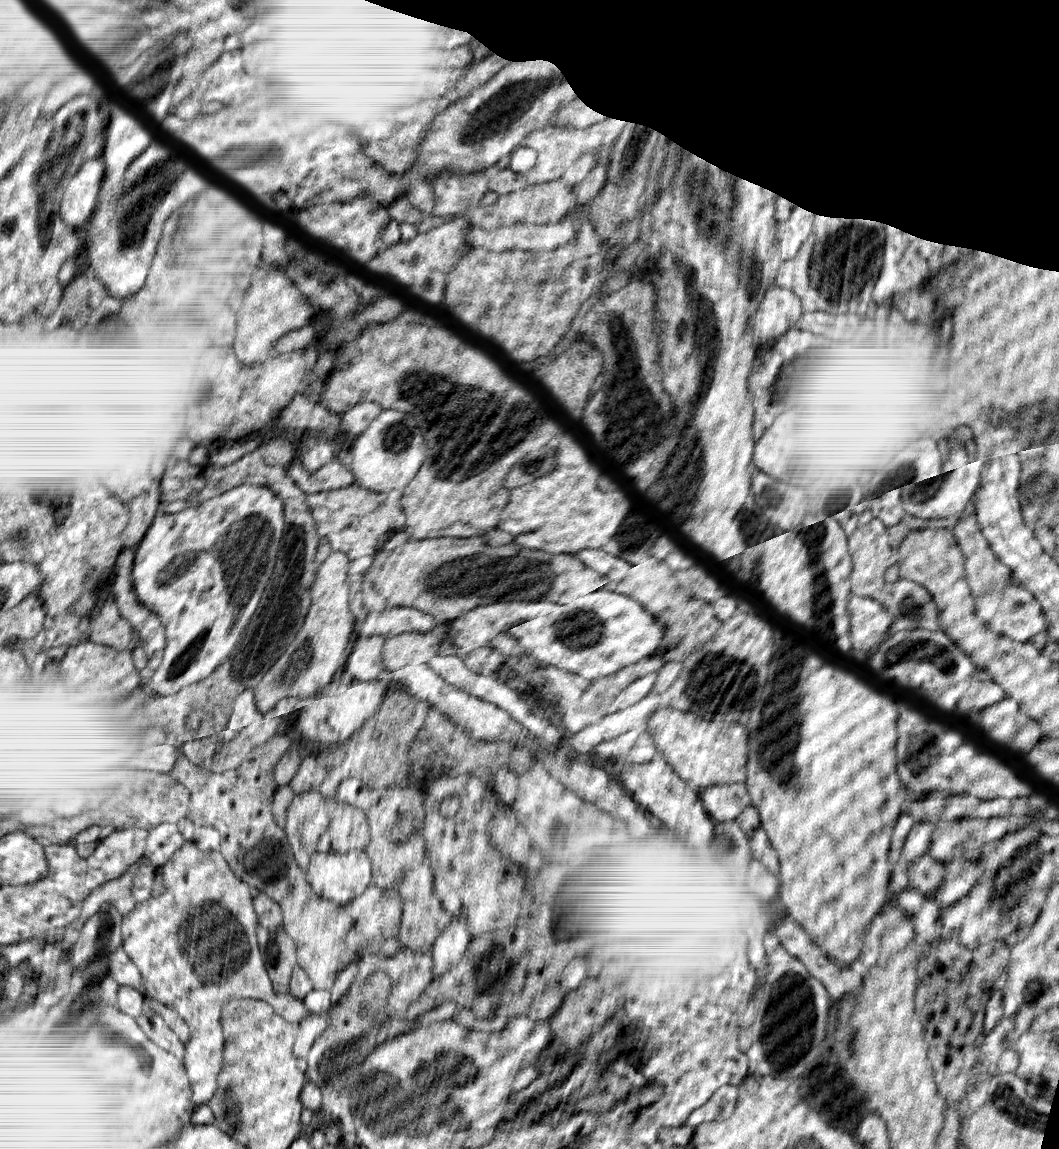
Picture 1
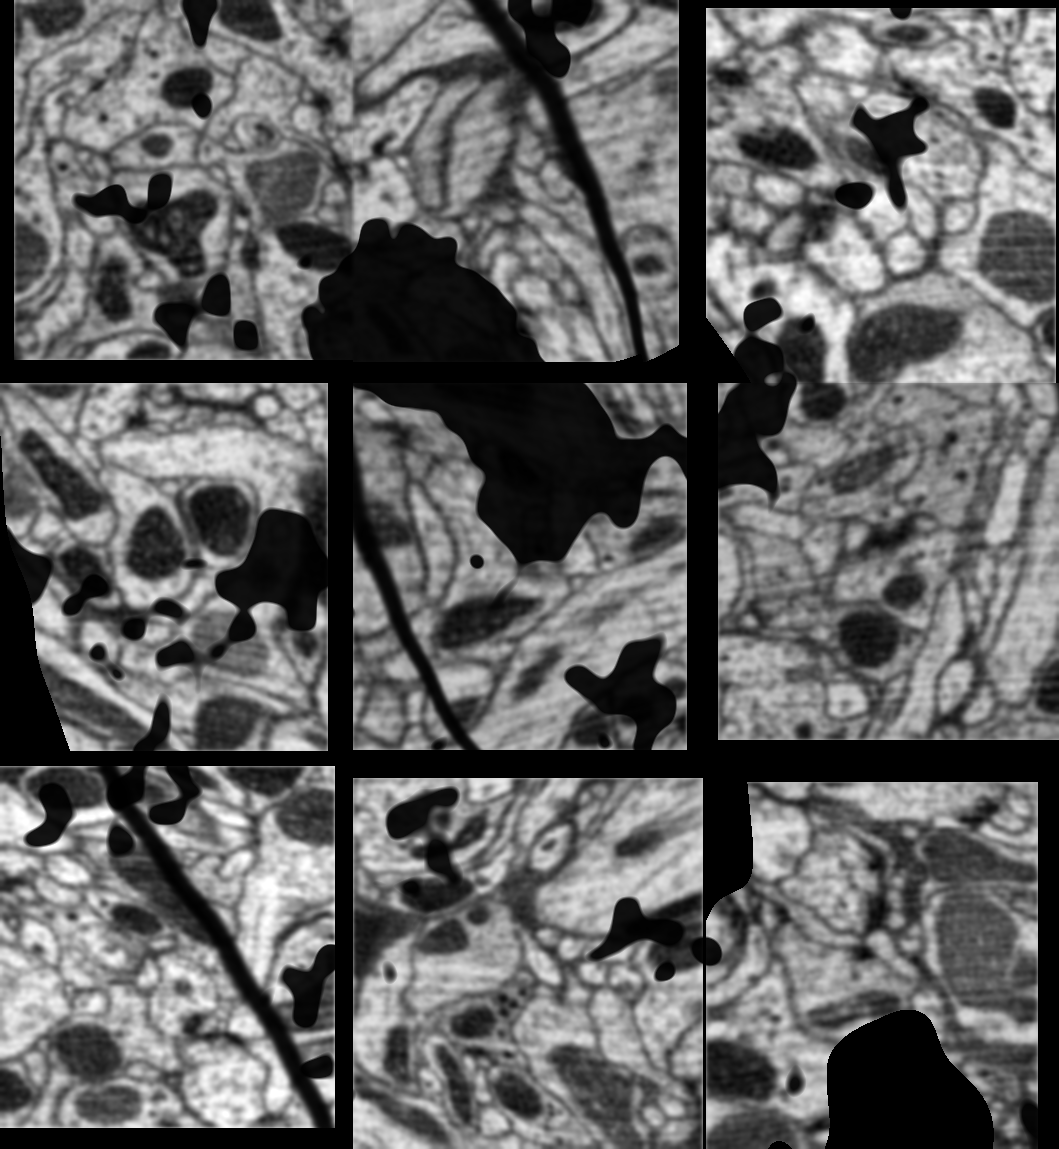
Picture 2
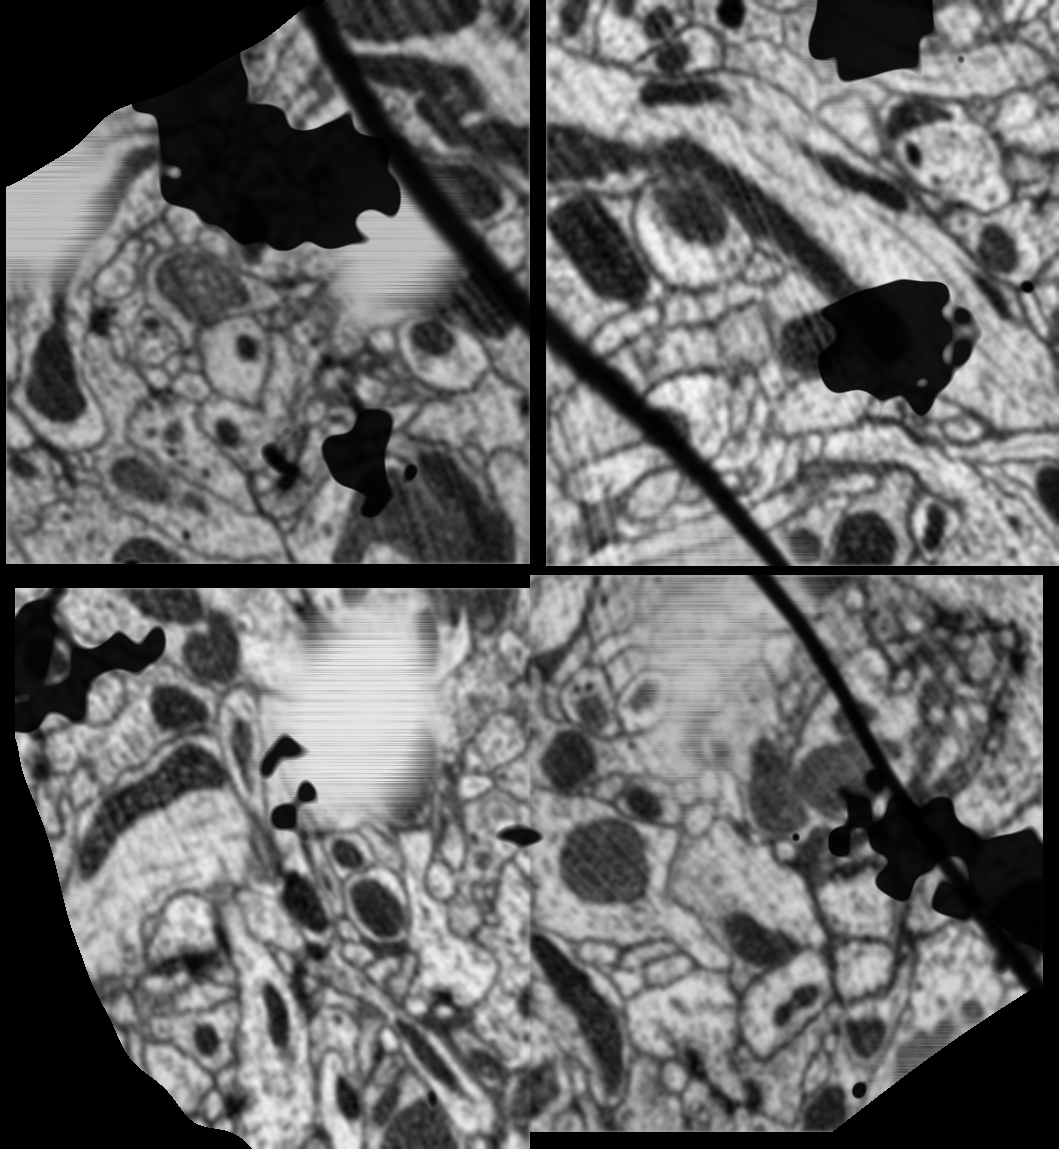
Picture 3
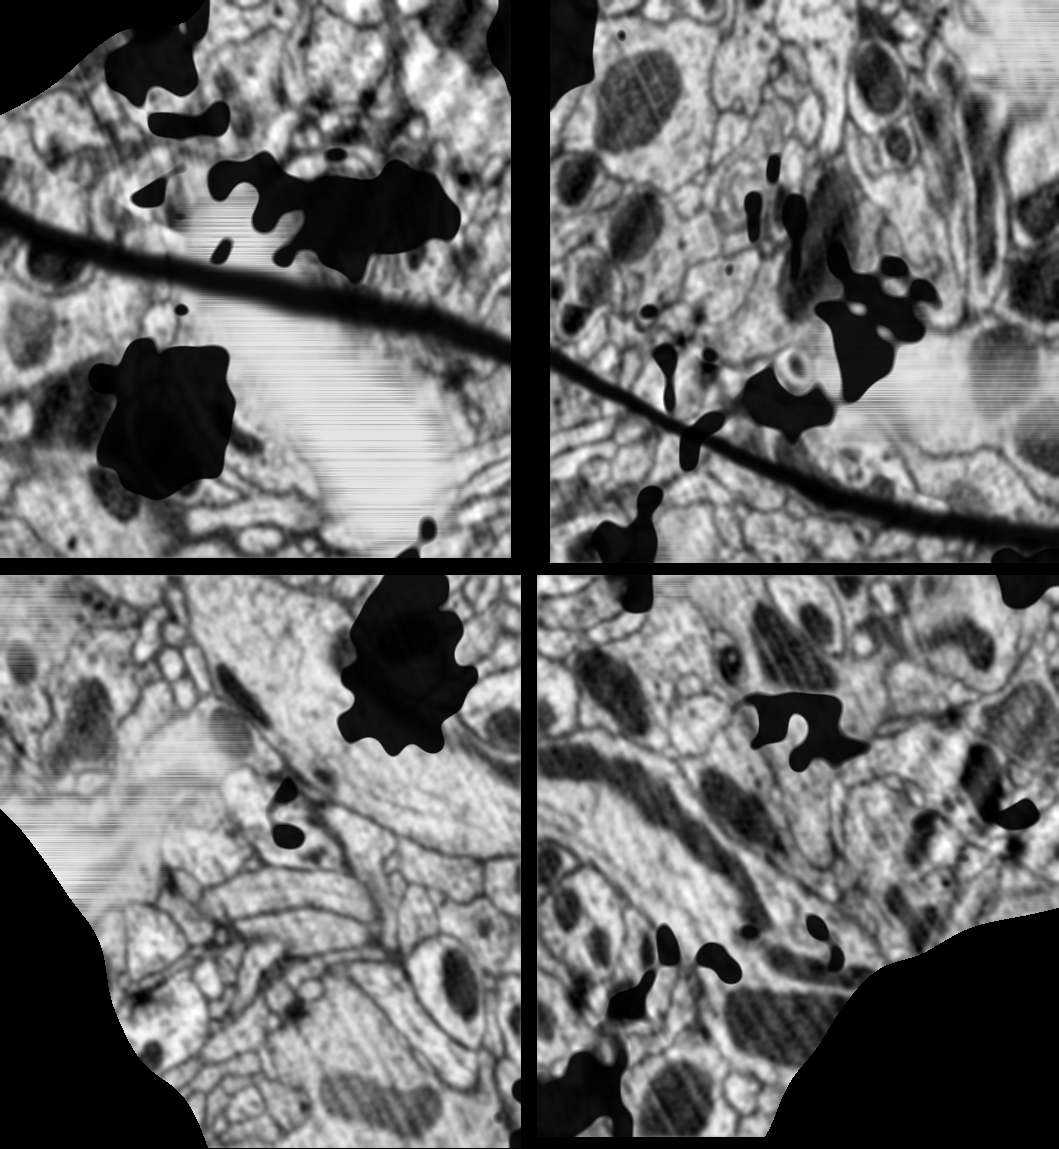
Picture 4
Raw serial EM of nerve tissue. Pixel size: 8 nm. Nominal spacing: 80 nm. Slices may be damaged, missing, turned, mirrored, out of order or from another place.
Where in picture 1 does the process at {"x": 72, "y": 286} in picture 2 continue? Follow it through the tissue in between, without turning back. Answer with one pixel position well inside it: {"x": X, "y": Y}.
{"x": 362, "y": 523}

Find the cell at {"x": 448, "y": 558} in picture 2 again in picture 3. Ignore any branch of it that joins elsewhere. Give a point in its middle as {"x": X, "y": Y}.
{"x": 613, "y": 333}

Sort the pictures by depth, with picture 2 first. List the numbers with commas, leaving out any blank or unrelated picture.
2, 4, 3, 1

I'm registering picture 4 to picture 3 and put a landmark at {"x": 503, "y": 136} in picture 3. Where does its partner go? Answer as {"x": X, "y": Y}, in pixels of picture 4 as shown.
{"x": 692, "y": 843}

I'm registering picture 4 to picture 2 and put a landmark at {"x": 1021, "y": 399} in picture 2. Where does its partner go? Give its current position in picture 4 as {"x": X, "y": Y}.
{"x": 614, "y": 438}

